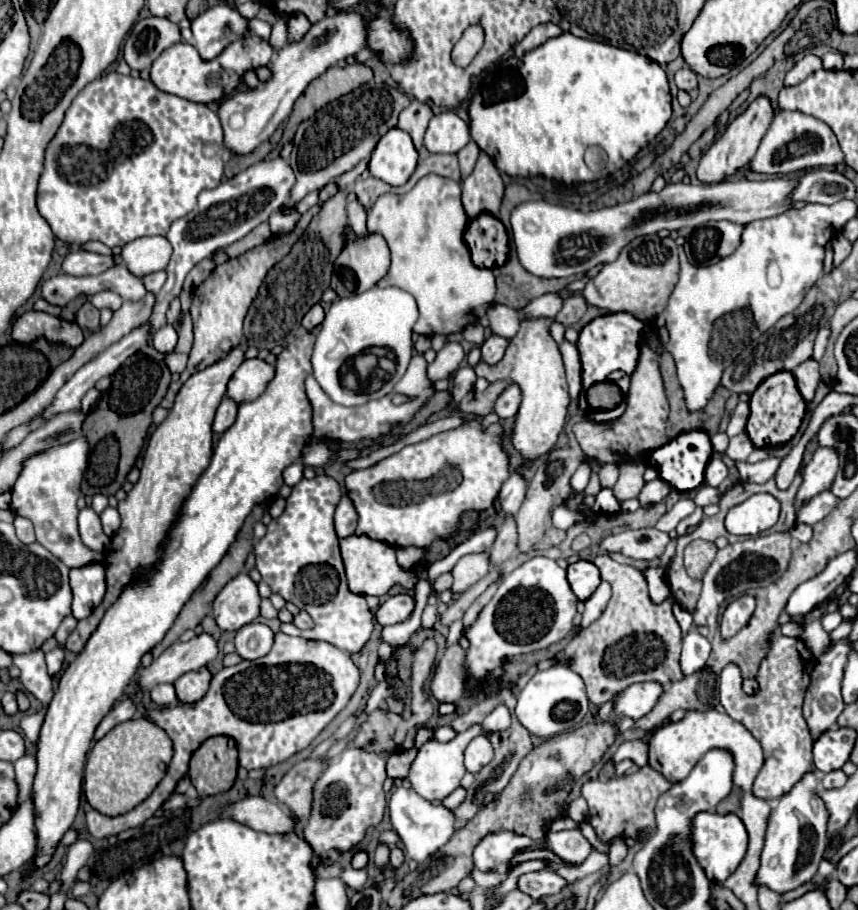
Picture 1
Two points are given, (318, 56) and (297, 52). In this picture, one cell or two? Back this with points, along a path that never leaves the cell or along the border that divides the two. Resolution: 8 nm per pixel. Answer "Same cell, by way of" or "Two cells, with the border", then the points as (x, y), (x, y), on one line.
Same cell, by way of (308, 55)

